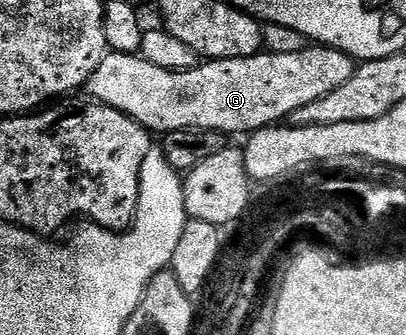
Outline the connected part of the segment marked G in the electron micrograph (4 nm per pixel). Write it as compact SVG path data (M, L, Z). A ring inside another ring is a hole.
M320 45L306 46L299 53L258 53L242 59L210 59L189 71L168 71L159 69L159 65L151 65L151 61L142 59L140 54L119 55L106 54L105 59L91 73L87 82L87 90L98 103L111 109L119 109L127 117L131 117L139 125L143 125L150 133L168 133L173 131L217 131L226 137L244 136L280 124L288 120L303 105L311 105L311 101L319 101L327 97L355 70L355 60L333 47Z

